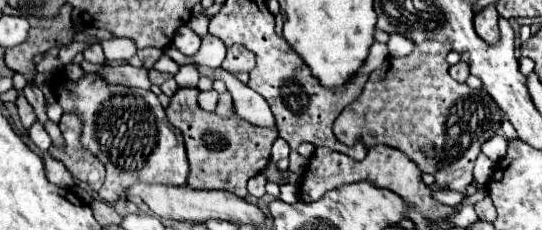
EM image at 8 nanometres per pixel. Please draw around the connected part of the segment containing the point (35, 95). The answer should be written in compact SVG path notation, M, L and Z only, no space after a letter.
M30 82L30 84L24 88L24 94L26 94L26 100L32 104L32 108L34 108L38 120L44 124L44 122L48 120L48 117L46 110L44 110L44 94L42 94L42 90Z

